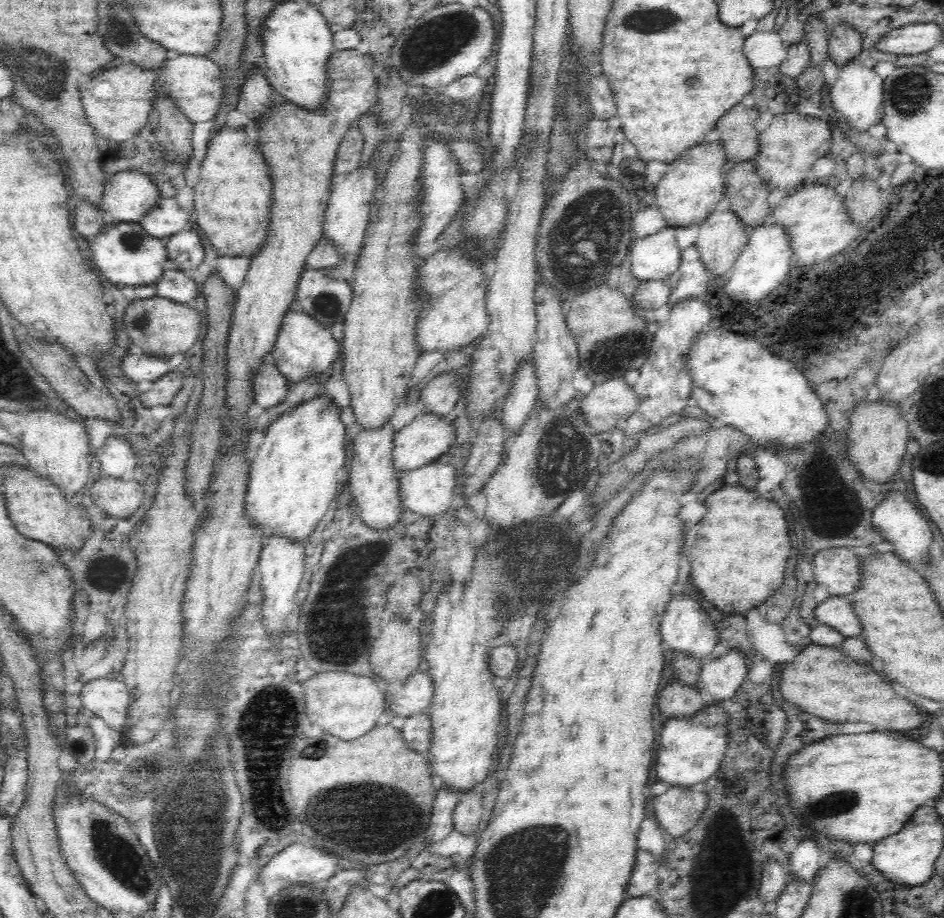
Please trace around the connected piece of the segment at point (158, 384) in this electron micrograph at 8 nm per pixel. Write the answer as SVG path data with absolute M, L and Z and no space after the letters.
M175 370L160 377L154 382L154 388L139 397L141 403L146 408L152 406L166 406L172 404L173 400L182 392L184 388L184 374L180 370Z

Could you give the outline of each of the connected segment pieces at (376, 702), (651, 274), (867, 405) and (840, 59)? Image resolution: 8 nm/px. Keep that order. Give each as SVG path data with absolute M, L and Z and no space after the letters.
M343 672L315 674L303 682L303 693L304 710L310 725L320 726L326 734L332 734L340 740L356 740L378 726L377 721L385 712L384 707L389 699L389 693L380 682Z
M666 225L656 234L643 239L634 238L629 248L631 271L638 282L666 281L681 261L681 250L674 239L675 228Z
M873 394L855 408L852 426L848 432L848 454L862 482L866 479L874 486L894 484L894 474L900 468L904 446L908 440L906 422L896 412L898 408L886 405Z
M836 26L829 34L828 57L840 70L861 53L860 33L850 26Z

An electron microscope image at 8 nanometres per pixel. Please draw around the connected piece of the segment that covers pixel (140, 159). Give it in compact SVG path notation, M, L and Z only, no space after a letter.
M148 123L136 137L131 138L130 141L116 143L97 137L99 141L101 162L101 169L105 178L110 178L114 174L124 170L139 170L147 174L159 188L160 199L172 198L176 192L180 192L186 186L185 170L180 169L175 164L167 164L162 158L162 149L156 141L155 134L152 133L152 127Z

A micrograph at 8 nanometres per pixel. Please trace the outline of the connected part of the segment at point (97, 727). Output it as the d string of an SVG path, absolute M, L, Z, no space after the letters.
M91 714L87 724L95 740L95 759L90 768L100 769L102 765L110 761L111 753L119 744L119 737L113 728L110 728L104 719L96 714Z

